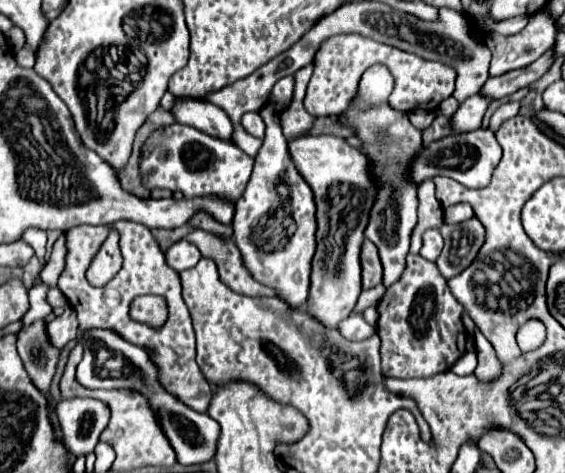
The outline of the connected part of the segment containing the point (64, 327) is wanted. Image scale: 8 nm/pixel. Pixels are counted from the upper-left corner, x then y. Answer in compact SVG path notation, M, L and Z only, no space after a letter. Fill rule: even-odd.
M66 309L60 317L50 321L46 325L46 333L48 333L48 341L54 347L62 349L68 341L72 341L78 335L78 319L76 319L74 311Z

